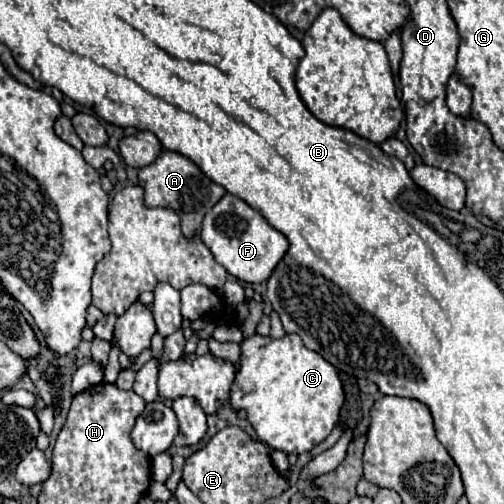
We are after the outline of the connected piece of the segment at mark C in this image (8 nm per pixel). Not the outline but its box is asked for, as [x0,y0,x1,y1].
[231,335,345,455]

